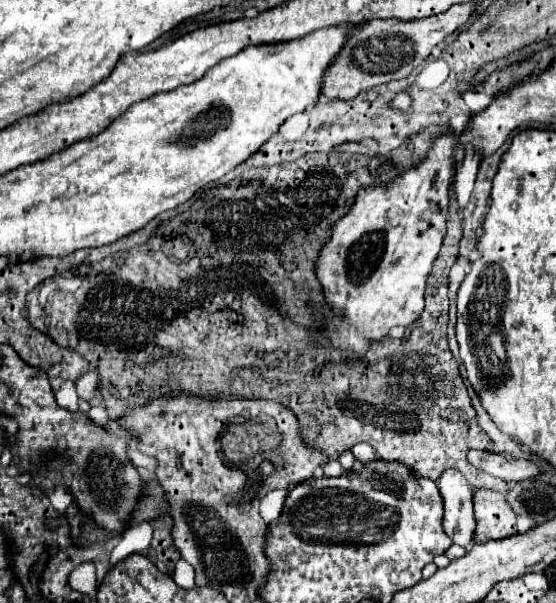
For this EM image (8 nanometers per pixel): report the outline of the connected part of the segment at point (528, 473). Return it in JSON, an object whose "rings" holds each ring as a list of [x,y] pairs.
{"rings":[[[469,450],[467,460],[475,468],[479,468],[479,470],[483,470],[495,478],[501,478],[505,482],[529,480],[529,478],[535,478],[539,474],[539,468],[531,460],[505,458],[501,454],[489,454],[483,450]]]}

